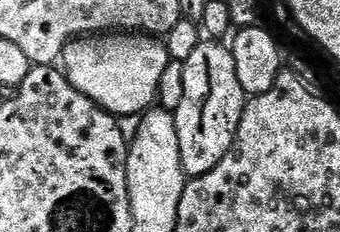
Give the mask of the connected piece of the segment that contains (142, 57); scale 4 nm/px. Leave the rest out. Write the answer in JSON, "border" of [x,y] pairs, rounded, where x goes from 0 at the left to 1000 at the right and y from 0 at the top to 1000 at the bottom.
{"border":[[[318,138],[303,155],[238,155],[203,181],[182,237],[182,297],[206,362],[218,362],[229,397],[265,414],[265,431],[285,440],[303,474],[344,500],[412,500],[462,435],[476,310],[488,310],[497,263],[494,203],[468,159],[409,138]]]}

